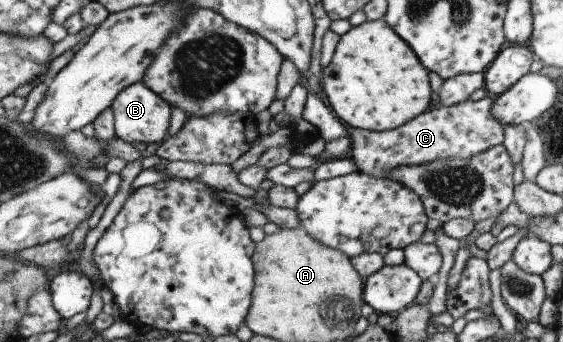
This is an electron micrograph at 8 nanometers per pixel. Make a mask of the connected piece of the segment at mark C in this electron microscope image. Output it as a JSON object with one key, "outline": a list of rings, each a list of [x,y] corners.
{"outline":[[[485,96],[479,101],[464,101],[457,105],[438,105],[417,116],[410,123],[389,131],[371,131],[348,127],[351,139],[350,156],[359,172],[375,177],[390,177],[391,170],[406,165],[421,165],[438,159],[469,159],[492,148],[504,145],[505,128],[491,113],[494,100]]]}

